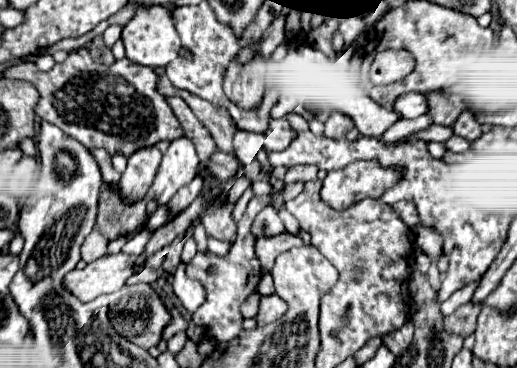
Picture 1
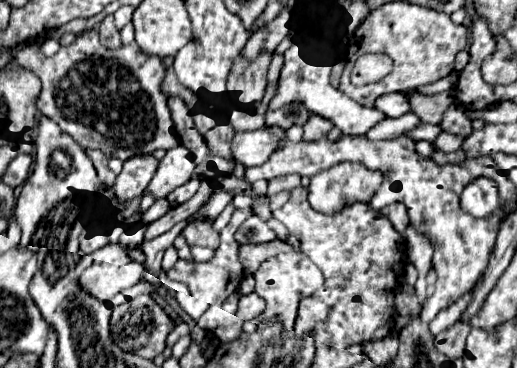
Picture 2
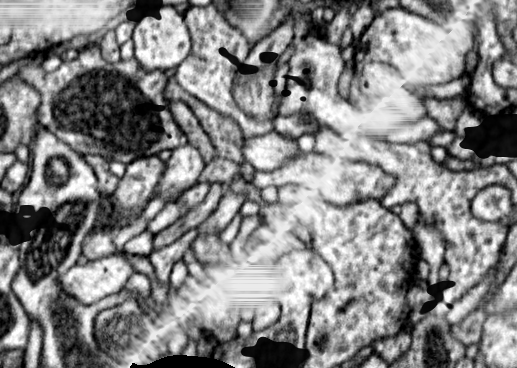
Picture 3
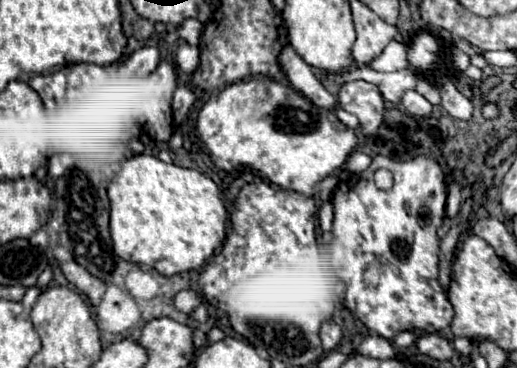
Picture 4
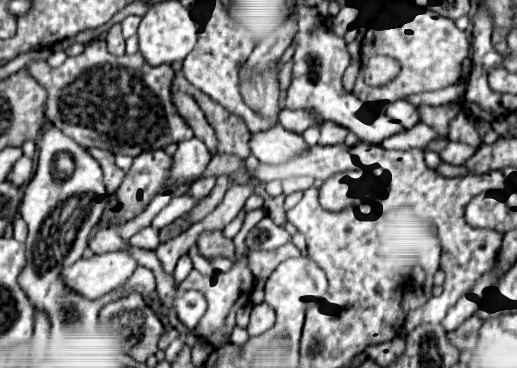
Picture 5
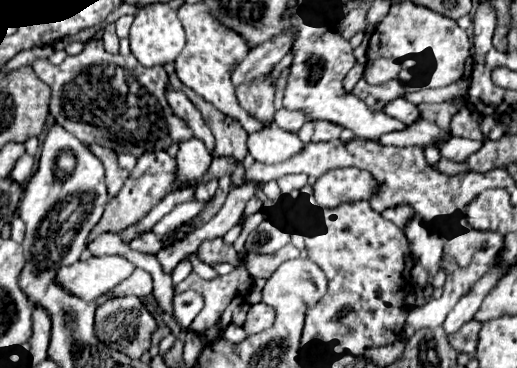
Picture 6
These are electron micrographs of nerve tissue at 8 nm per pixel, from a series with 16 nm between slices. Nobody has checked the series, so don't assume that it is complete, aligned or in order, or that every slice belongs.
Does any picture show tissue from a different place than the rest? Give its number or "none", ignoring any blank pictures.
4

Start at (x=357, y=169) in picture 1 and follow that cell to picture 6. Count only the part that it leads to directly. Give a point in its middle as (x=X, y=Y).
(x=337, y=186)

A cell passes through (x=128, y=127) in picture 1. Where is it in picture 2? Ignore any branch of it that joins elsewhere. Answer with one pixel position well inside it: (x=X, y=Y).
(x=118, y=103)

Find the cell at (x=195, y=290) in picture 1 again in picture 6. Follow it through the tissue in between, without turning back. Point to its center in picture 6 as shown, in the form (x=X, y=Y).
(x=188, y=304)

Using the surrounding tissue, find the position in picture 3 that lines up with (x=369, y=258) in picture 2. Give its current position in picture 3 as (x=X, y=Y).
(x=379, y=255)

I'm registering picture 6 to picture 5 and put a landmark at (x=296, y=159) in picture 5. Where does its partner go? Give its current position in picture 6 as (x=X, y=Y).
(x=290, y=157)

